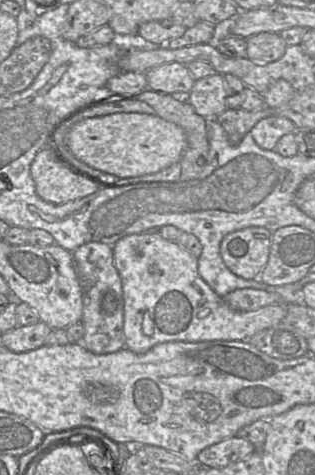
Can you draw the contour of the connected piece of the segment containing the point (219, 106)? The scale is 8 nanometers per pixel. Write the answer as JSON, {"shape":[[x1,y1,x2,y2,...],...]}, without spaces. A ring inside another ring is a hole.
{"shape":[[216,73,194,81,189,104,204,118,215,118,227,110,224,76]]}

